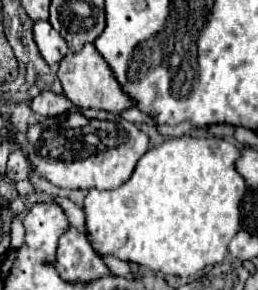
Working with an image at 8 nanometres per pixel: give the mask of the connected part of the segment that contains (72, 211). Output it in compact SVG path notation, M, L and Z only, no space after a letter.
M52 196L52 199L57 205L60 205L60 207L64 209L69 223L80 231L80 233L86 233L85 214L83 210L66 197Z

